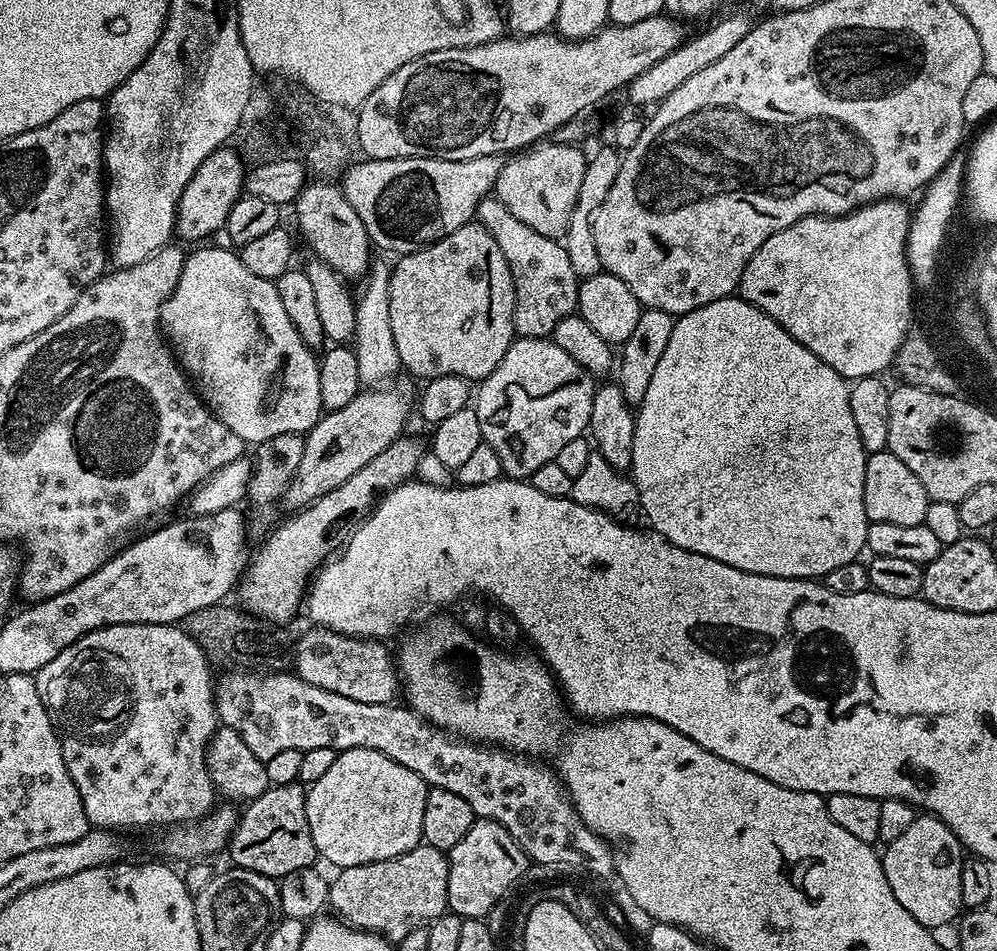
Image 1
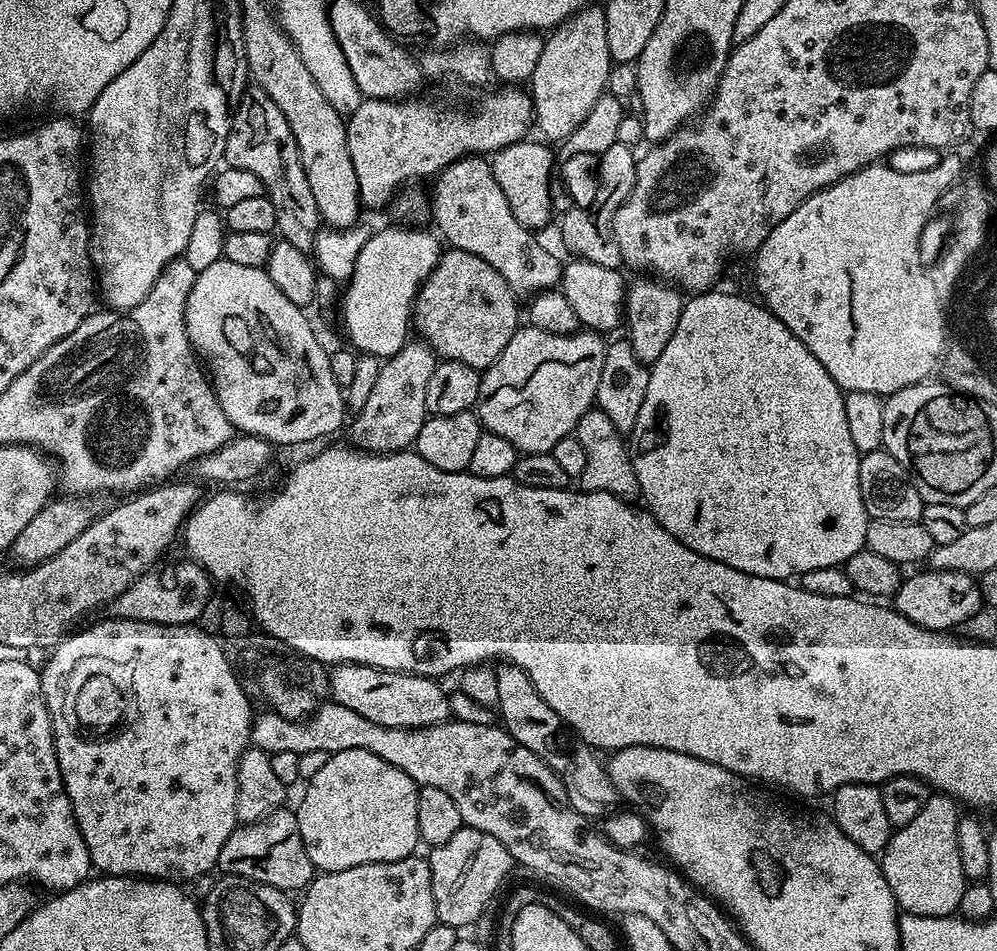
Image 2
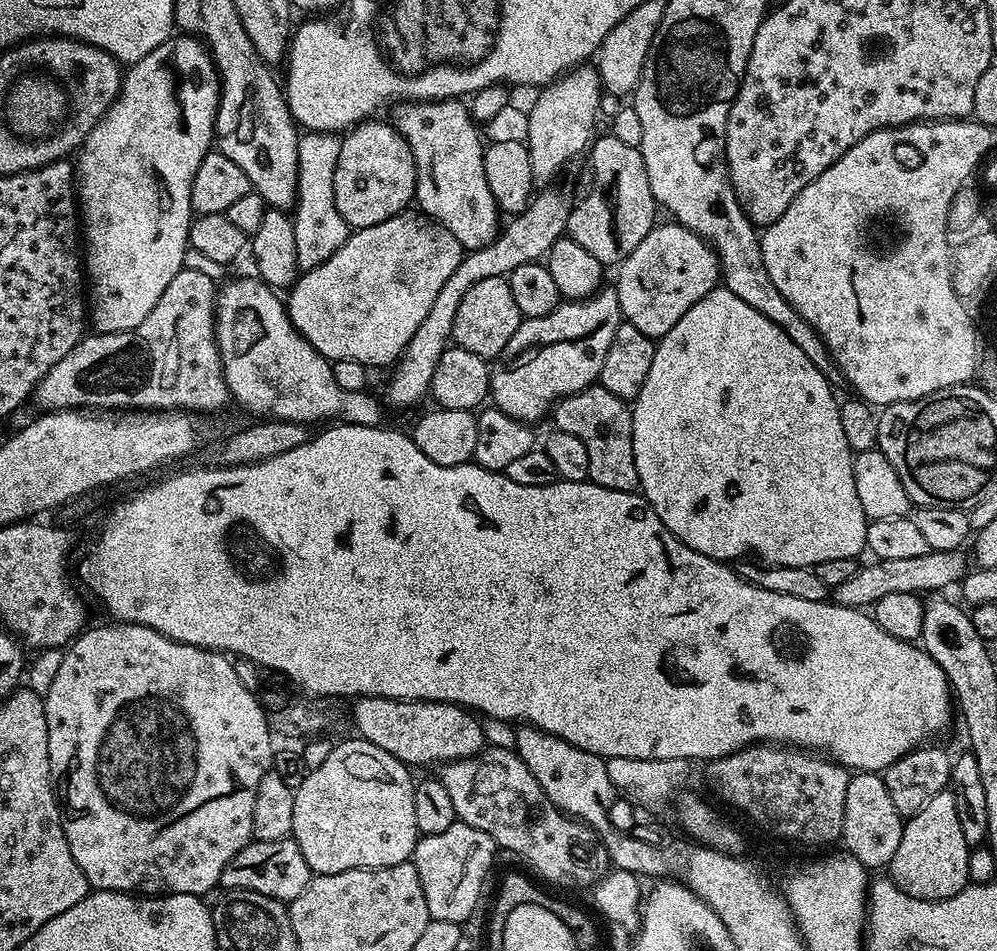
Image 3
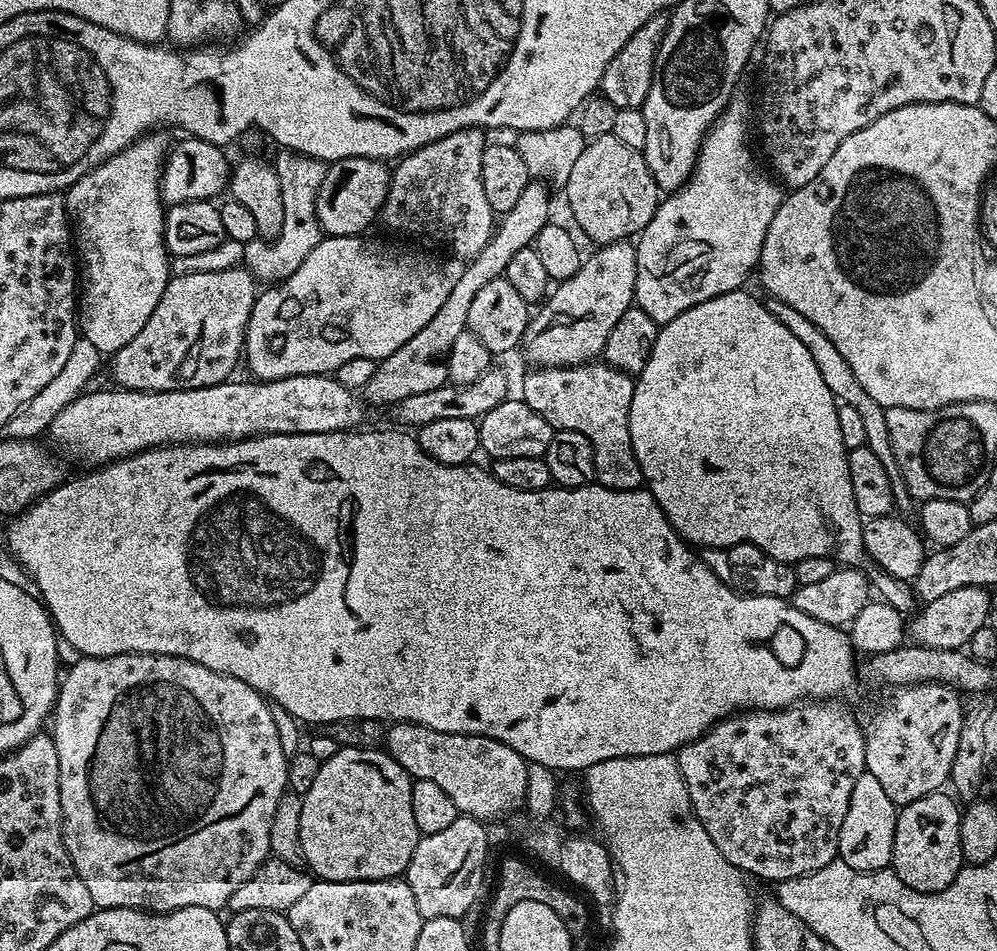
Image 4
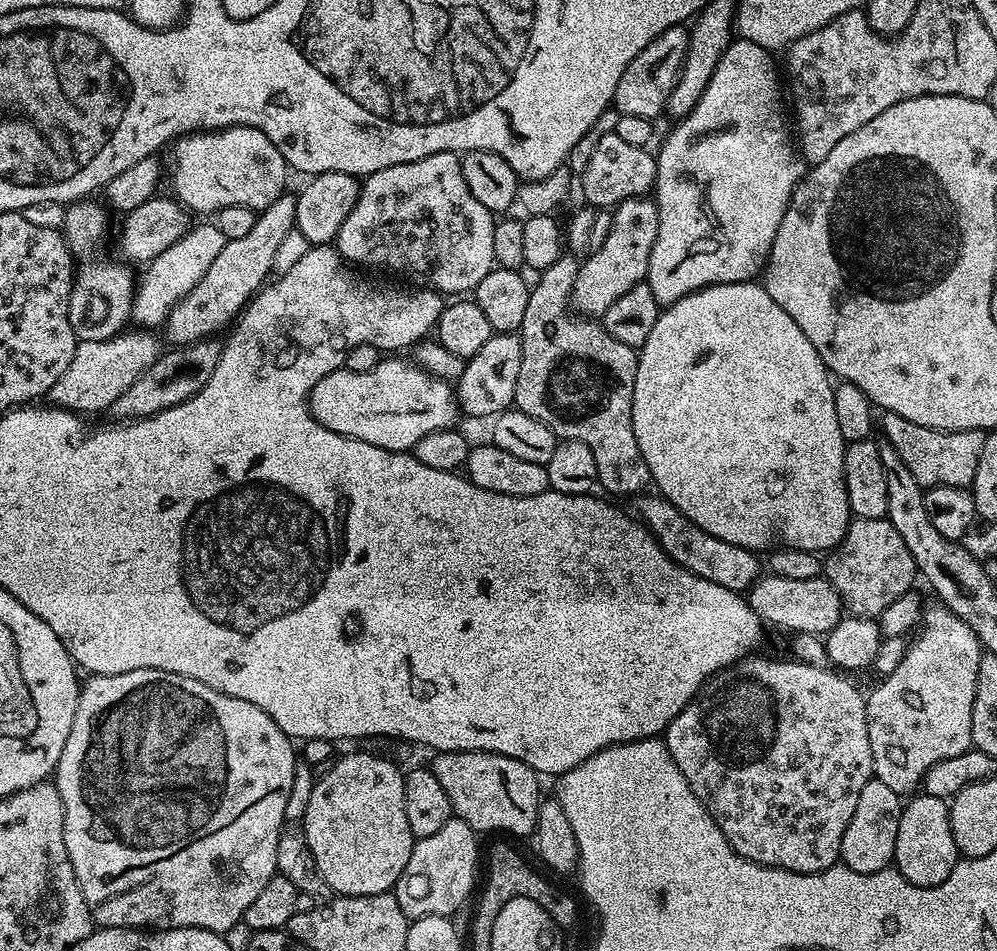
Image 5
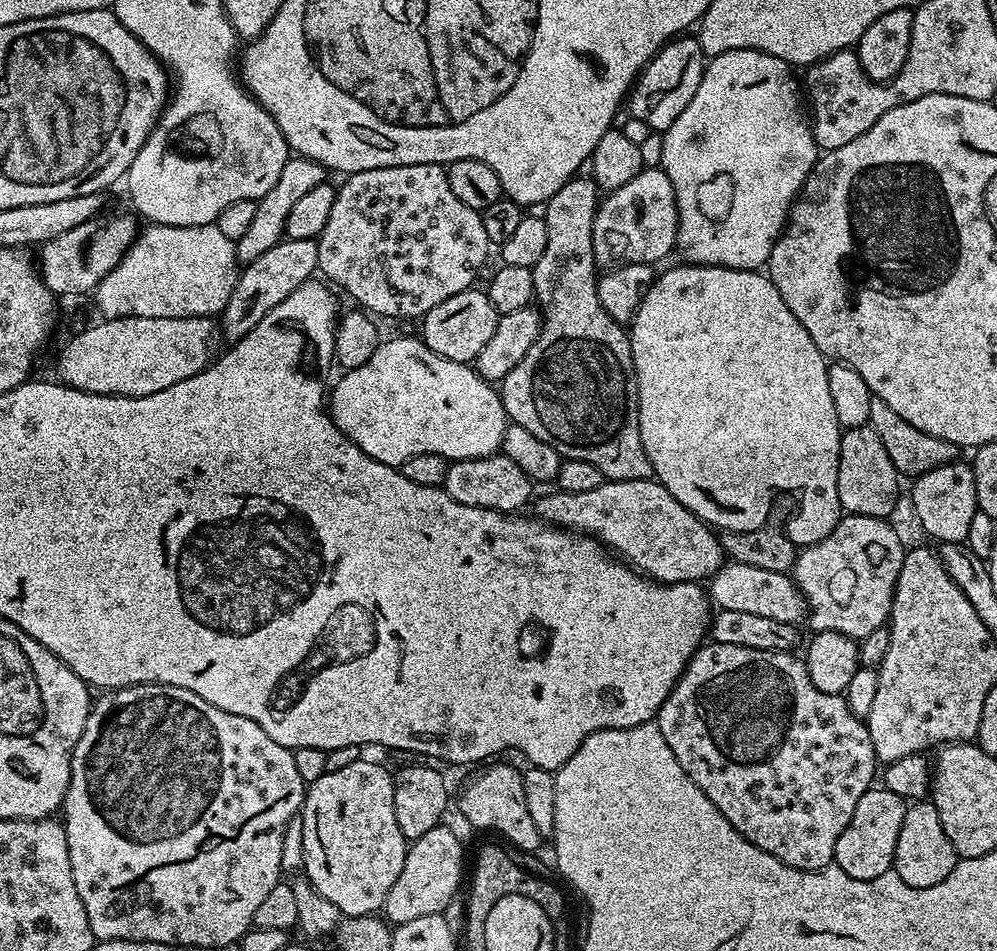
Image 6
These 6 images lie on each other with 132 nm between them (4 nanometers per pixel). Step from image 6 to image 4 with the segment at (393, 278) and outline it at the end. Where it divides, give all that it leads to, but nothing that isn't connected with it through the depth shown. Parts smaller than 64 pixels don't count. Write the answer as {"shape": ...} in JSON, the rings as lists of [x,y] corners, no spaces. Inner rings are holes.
{"shape":[[[463,128],[399,157],[397,164],[400,165],[393,167],[388,177],[388,193],[380,208],[379,223],[384,223],[390,231],[397,232],[400,236],[437,244],[448,251],[445,253],[456,258],[471,258],[479,254],[494,231],[494,213],[486,198],[486,190],[482,190],[480,177],[482,154],[486,147],[484,136],[485,133],[479,128]]]}

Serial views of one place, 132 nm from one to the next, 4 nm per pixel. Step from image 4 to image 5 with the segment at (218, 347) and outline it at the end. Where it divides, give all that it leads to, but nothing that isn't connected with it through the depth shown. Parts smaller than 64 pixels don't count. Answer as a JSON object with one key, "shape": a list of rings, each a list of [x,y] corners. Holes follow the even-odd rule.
{"shape":[[[285,194],[263,208],[256,217],[254,230],[250,230],[246,238],[225,240],[222,254],[218,254],[210,270],[202,274],[202,282],[198,282],[198,286],[194,286],[194,290],[190,290],[186,298],[179,300],[174,310],[170,310],[166,329],[168,328],[168,336],[173,340],[173,345],[187,346],[195,344],[197,340],[207,340],[220,334],[216,332],[223,333],[273,275],[274,254],[277,253],[282,238],[294,229],[295,223],[296,196]]]}

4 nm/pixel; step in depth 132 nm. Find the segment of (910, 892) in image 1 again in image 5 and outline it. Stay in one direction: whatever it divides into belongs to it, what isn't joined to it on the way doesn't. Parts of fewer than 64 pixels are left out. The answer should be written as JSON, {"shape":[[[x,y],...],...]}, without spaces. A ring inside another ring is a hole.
{"shape":[[[923,794],[913,795],[909,800],[912,801],[909,804],[907,801],[900,810],[894,867],[914,886],[933,888],[948,877],[958,859],[948,817],[950,804],[948,800]]]}

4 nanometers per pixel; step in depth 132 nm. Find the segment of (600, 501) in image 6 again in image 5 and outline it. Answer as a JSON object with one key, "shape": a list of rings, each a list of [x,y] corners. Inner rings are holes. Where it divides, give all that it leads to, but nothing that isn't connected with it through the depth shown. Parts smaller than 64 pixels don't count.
{"shape":[[[644,494],[635,501],[634,512],[642,523],[652,531],[652,537],[662,546],[664,553],[678,566],[698,574],[698,578],[706,578],[710,582],[718,582],[718,586],[726,586],[731,592],[747,593],[748,589],[762,575],[762,560],[751,548],[734,546],[730,542],[722,542],[722,538],[714,538],[714,534],[706,534],[682,510],[659,494]]]}

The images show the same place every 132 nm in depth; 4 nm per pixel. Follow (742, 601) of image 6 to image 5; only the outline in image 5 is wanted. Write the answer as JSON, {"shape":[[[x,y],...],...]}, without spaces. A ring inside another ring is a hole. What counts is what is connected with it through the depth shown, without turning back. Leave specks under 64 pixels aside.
{"shape":[[[764,574],[748,589],[746,599],[765,625],[785,628],[788,634],[801,632],[823,637],[842,619],[840,595],[828,579],[820,576],[800,580]]]}

